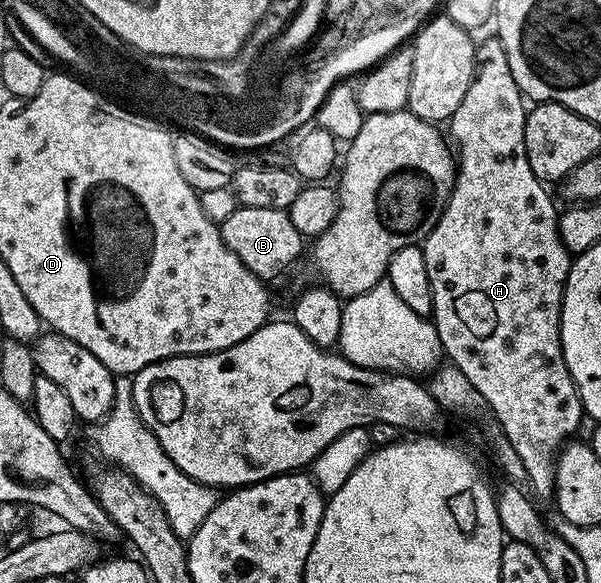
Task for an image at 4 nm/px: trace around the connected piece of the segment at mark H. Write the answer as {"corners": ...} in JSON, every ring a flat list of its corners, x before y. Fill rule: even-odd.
{"corners":[[498,35,489,38,488,41,475,45,475,77,469,82,469,91,466,92,461,106,450,118,449,140,457,153,457,167,455,169,455,181,451,187,451,193,447,198,447,205,443,207,441,218,437,226,433,226,431,233,422,242,425,260,425,269,428,270,429,286,432,288,432,313,433,323,439,335,439,347,442,355,450,363,454,364,473,387,485,398,490,415,501,426,505,438,509,438,513,450,517,450,522,465,525,466,527,475,526,487,530,495,536,501,550,501,555,494,555,462,559,459,560,451,564,444,572,439,571,436,579,428,579,423,585,420,583,403,579,397,577,386,569,374,569,366,565,362,563,343,561,342,561,310,563,309,563,291,567,275,571,269,572,253,567,251,563,240,559,236,559,212,547,193,548,185,533,174,533,166,529,166,529,158,525,154,525,122,527,121,528,109,523,108,525,97,519,91,517,82,513,78,513,70,509,70,509,54,505,54,505,46,499,41]]}

